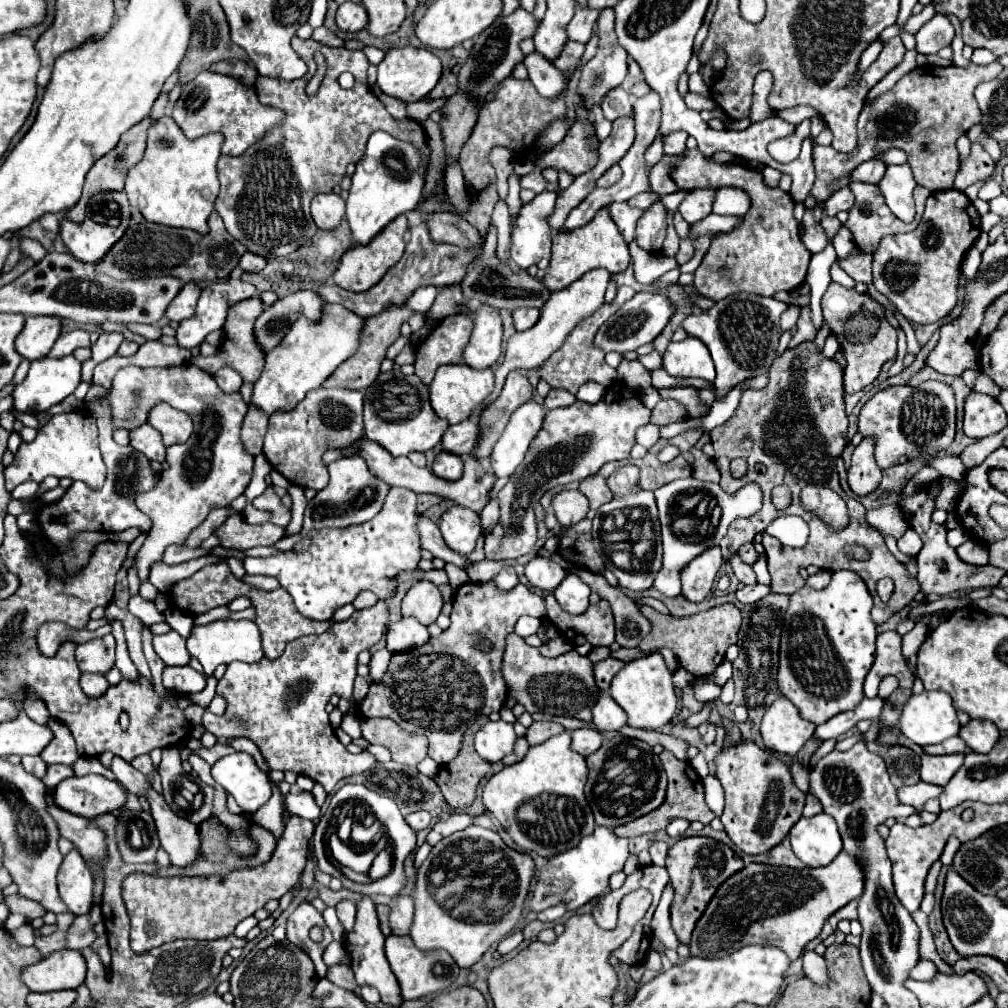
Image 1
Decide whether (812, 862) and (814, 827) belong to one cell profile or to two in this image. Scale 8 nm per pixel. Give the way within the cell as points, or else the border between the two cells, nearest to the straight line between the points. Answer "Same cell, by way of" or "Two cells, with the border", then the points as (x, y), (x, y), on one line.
Same cell, by way of (804, 845)

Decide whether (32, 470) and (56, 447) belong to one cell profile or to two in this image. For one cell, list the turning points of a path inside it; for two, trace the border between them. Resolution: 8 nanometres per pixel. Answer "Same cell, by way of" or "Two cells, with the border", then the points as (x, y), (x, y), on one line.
Same cell, by way of (29, 462)

